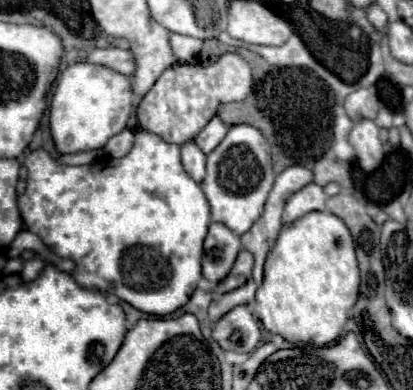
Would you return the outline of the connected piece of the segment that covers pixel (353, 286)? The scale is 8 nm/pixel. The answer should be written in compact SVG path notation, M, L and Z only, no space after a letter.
M310 212L292 224L284 224L274 250L264 264L264 282L256 292L256 316L272 334L280 334L288 342L310 342L328 346L342 334L348 312L358 300L360 272L354 254L354 240L346 224L330 212Z

